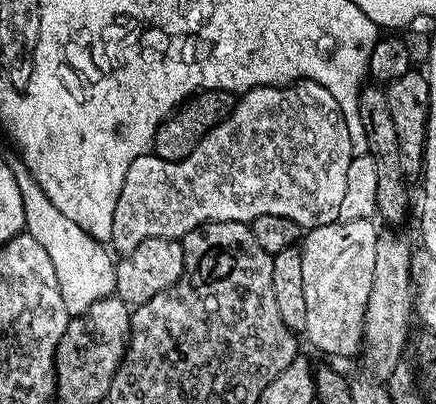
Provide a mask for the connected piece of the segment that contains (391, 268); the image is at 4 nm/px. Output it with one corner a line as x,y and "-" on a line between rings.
385,230
377,237
375,250
375,282
371,282
371,298
368,299
367,314
365,315
365,339
363,341
363,357
368,371
377,378
388,378
393,375
395,366
406,355
405,342
409,338
409,323
414,323
415,309
413,307
413,278
411,262
414,249
401,236
396,236
396,231

